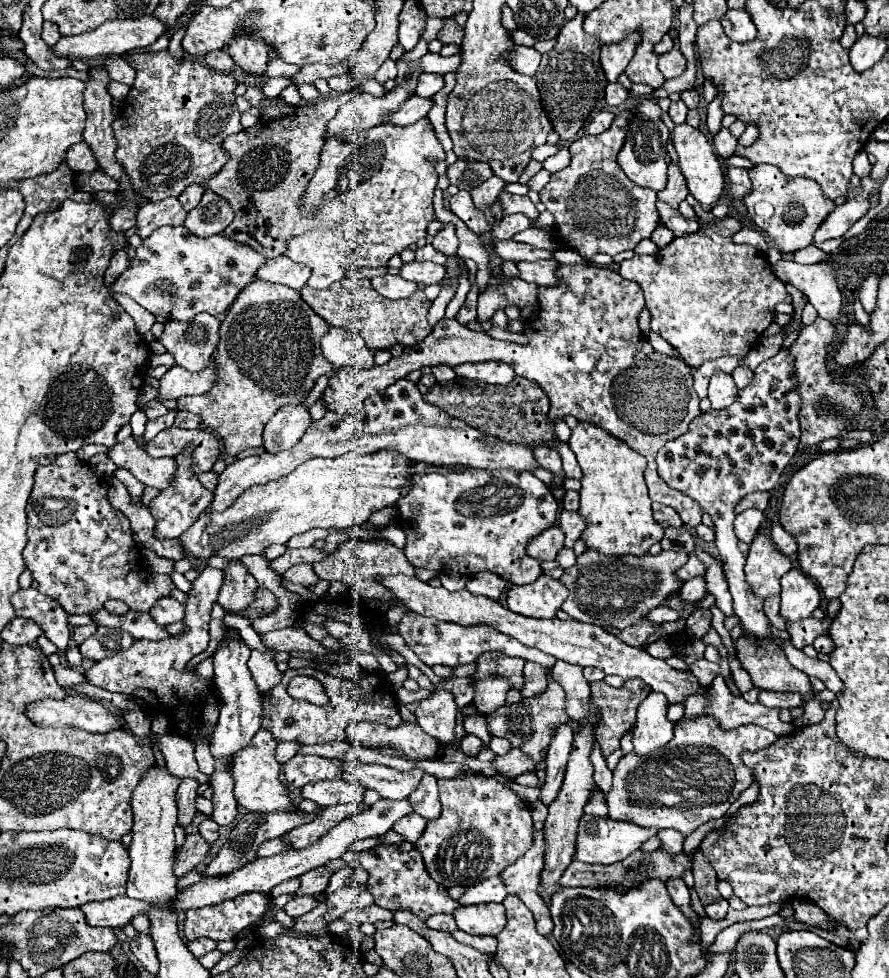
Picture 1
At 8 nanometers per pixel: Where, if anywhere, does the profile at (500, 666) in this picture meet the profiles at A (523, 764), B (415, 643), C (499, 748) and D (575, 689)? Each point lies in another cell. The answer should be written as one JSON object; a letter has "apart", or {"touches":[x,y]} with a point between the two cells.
{"A":"apart","B":{"touches":[503,653]},"C":"apart","D":"apart"}

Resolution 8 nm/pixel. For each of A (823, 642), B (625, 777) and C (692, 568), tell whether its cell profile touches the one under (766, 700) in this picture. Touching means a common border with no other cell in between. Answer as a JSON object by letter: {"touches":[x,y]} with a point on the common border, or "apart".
{"A":"apart","B":"apart","C":"apart"}

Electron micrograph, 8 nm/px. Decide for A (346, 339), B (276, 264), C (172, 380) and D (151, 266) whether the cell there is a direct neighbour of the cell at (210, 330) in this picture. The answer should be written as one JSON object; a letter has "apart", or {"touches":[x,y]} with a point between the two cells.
{"A":"apart","B":"apart","C":{"touches":[190,369]},"D":{"touches":[194,317]}}

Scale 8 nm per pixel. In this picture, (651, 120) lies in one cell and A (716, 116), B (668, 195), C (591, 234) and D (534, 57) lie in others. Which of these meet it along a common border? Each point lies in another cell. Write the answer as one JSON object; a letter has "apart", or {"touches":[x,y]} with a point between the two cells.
{"A":"apart","B":{"touches":[666,179]},"C":{"touches":[619,164]},"D":"apart"}

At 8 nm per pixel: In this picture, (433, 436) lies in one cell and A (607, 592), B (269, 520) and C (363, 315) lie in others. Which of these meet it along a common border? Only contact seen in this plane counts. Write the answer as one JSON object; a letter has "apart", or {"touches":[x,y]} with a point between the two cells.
{"A":"apart","B":{"touches":[306,461]},"C":"apart"}

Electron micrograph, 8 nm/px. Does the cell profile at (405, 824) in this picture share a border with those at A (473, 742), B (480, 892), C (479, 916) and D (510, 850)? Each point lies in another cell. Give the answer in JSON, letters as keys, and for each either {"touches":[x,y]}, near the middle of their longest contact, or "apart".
{"A":"apart","B":"apart","C":"apart","D":{"touches":[422,833]}}

